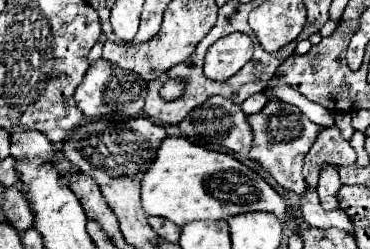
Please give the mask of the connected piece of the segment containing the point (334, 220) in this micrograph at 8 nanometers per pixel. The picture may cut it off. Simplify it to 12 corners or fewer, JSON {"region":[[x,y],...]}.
{"region":[[313,187],[301,195],[303,219],[317,229],[353,233],[341,209],[325,211]]}

